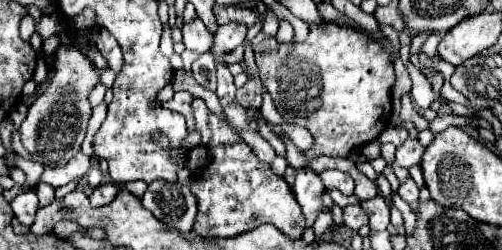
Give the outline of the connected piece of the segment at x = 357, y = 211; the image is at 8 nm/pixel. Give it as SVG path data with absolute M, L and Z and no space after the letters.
M348 205L344 207L344 225L350 227L352 231L358 231L360 227L368 225L368 215L360 205Z

